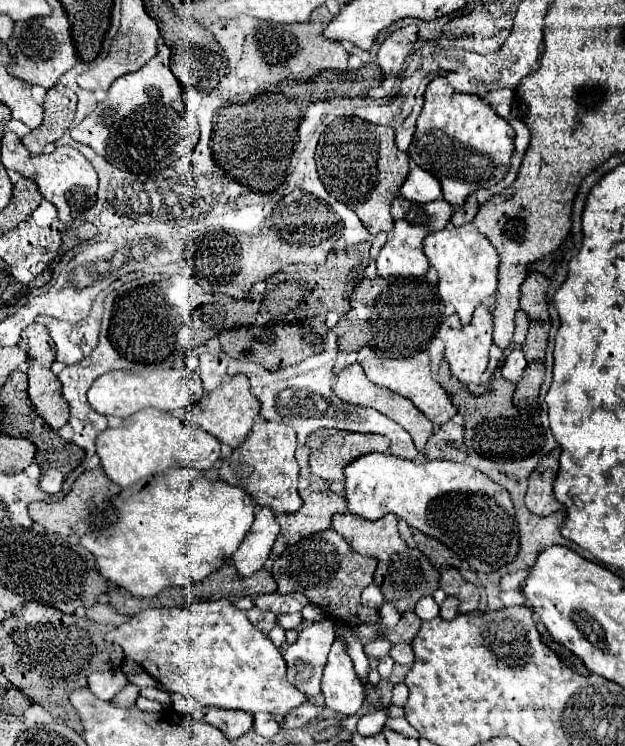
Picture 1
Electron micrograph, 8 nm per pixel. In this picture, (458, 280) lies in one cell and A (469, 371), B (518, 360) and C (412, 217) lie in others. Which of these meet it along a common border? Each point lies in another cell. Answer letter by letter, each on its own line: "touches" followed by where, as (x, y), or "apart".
A: touches (472, 314)
B: apart
C: touches (425, 237)

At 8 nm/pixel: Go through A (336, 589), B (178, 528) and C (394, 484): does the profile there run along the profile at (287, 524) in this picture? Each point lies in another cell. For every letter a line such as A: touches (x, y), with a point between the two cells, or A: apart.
A: touches (301, 539)
B: apart
C: touches (346, 504)

